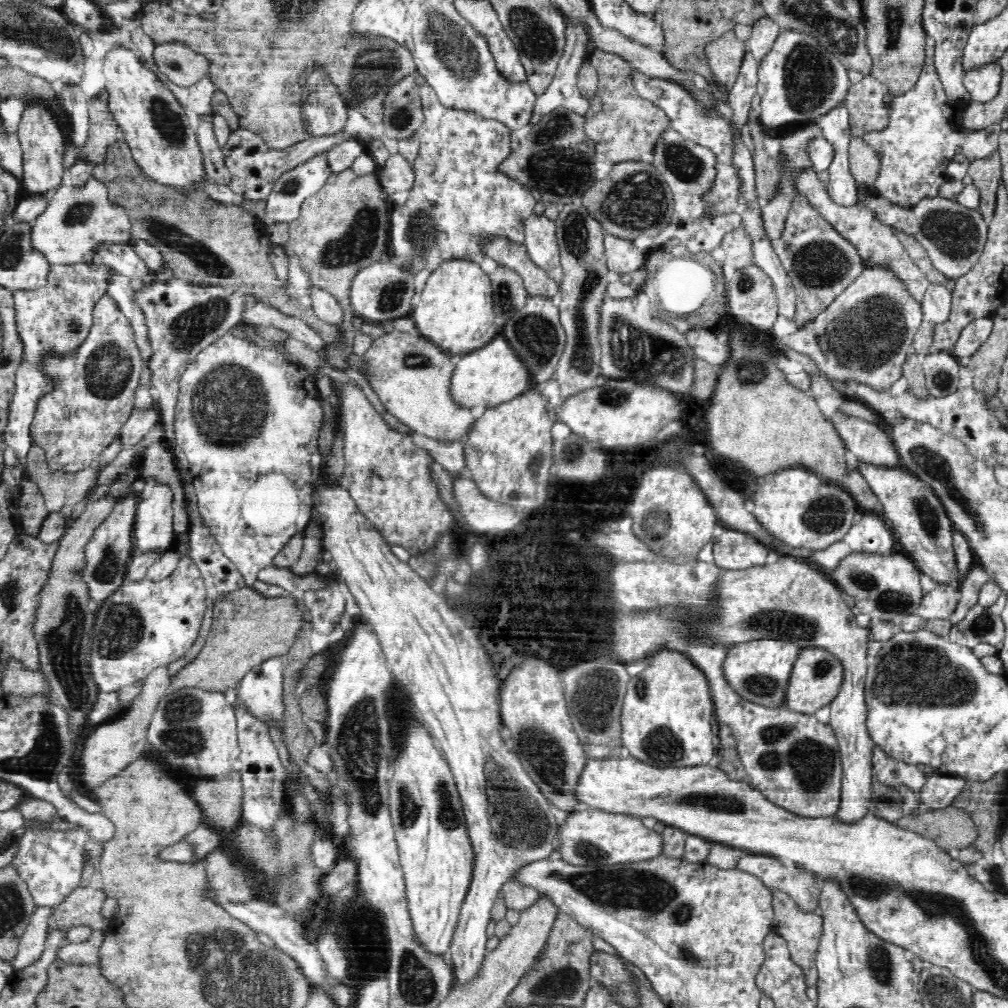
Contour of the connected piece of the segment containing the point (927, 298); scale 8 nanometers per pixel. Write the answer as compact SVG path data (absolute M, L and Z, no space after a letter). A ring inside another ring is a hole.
M934 282L929 284L923 299L921 300L921 308L925 318L930 323L942 324L944 320L948 320L948 314L951 310L952 291L951 283Z

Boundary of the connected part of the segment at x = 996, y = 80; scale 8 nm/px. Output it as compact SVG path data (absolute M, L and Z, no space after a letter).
M990 62L965 72L964 86L967 88L971 101L985 103L992 100L999 91L1001 68L997 62Z

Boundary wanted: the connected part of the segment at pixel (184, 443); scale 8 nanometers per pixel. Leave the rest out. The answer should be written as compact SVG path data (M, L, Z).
M224 335L202 349L195 355L194 360L187 364L179 378L178 390L174 418L175 446L190 472L190 480L194 487L202 523L218 541L218 546L224 551L224 555L236 563L244 577L246 587L250 587L257 579L258 572L265 569L266 566L272 565L275 554L282 550L291 536L302 534L312 518L314 490L317 489L324 471L324 461L319 452L318 438L320 438L325 420L325 409L321 405L316 378L309 368L300 368L300 364L296 364L296 360L292 362L284 352L278 352L272 348L262 348L262 346L256 346L254 342L248 342L248 340L242 340L236 336Z

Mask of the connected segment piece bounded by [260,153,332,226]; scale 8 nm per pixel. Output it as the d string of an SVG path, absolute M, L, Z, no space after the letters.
M326 153L314 155L312 158L287 170L276 180L274 190L265 200L265 213L260 219L266 226L276 225L278 222L290 223L296 220L299 217L302 203L311 195L316 194L326 184L331 174L329 162L326 161Z

